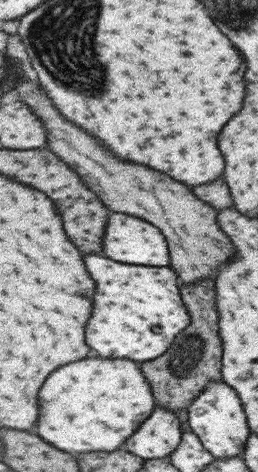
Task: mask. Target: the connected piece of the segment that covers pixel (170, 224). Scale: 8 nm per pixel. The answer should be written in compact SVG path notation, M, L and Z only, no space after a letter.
M18 78L16 90L20 94L20 100L28 102L28 106L32 106L36 114L40 114L42 122L48 122L48 148L78 172L80 178L84 178L84 182L100 196L100 200L110 210L144 218L146 222L152 222L162 230L170 248L172 268L180 272L178 276L184 284L192 286L198 280L216 278L218 266L228 264L236 256L236 246L218 226L216 210L206 202L198 200L190 192L190 188L186 194L184 184L172 180L162 172L116 160L108 150L96 146L96 140L90 134L84 134L84 130L68 124L52 106L44 90L34 88L32 82Z

